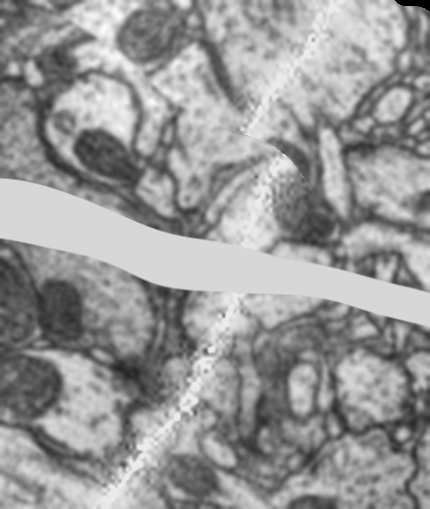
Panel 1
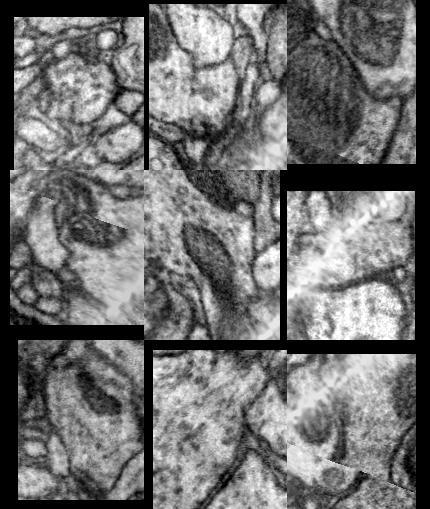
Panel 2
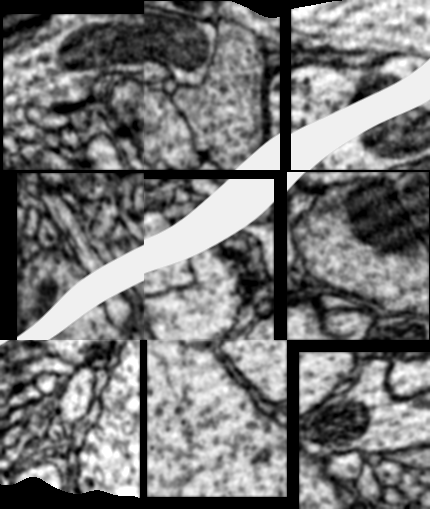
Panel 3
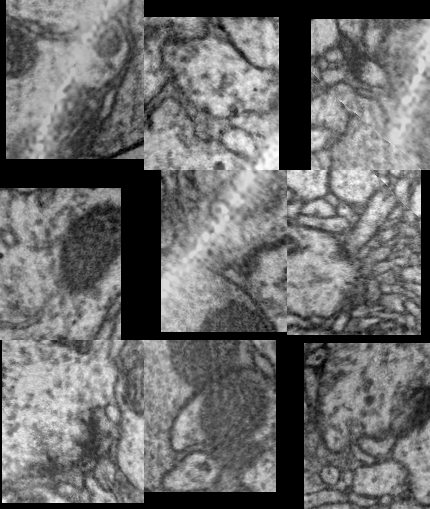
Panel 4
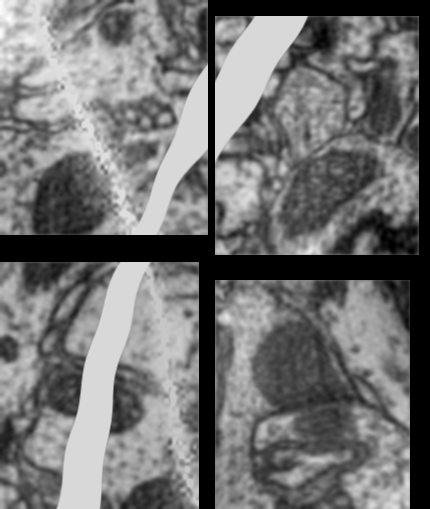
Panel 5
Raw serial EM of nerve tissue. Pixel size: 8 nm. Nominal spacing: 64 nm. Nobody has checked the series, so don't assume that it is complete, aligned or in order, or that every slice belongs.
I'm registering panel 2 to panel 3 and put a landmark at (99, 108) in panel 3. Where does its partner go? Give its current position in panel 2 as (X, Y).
(160, 280)

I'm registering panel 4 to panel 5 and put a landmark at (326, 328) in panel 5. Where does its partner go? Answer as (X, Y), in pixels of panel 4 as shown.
(270, 312)

